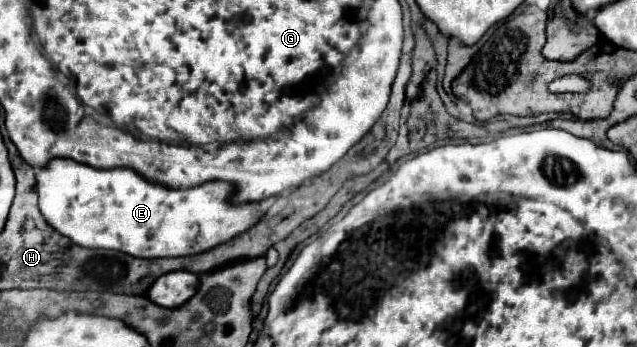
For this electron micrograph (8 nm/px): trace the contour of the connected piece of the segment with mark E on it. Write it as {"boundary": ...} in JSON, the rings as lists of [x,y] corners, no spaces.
{"boundary":[[[55,157],[55,161],[49,161],[49,165],[45,165],[43,169],[35,169],[35,175],[37,175],[37,193],[39,193],[41,213],[43,213],[43,217],[47,217],[51,227],[55,227],[59,233],[67,235],[77,245],[91,247],[91,249],[123,251],[123,253],[133,255],[133,257],[153,259],[153,257],[185,257],[191,253],[203,253],[207,249],[213,249],[215,245],[223,245],[223,241],[231,241],[231,237],[237,237],[239,233],[245,233],[245,229],[251,229],[251,225],[255,225],[255,221],[259,221],[259,217],[263,215],[261,203],[227,205],[227,197],[231,197],[231,185],[227,185],[227,181],[207,181],[207,185],[195,185],[195,189],[163,189],[163,185],[151,185],[151,181],[139,177],[139,173],[135,173],[133,169],[123,169],[123,167],[119,167],[119,169],[95,169],[95,167],[81,165],[77,161],[63,159],[63,157]]]}

